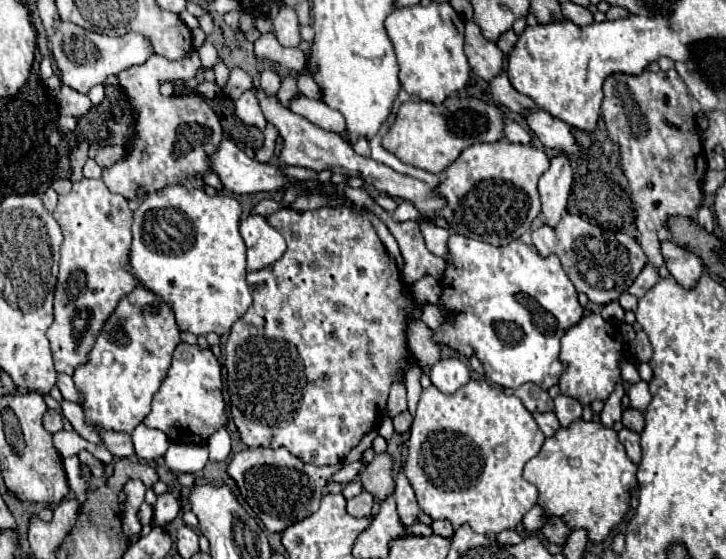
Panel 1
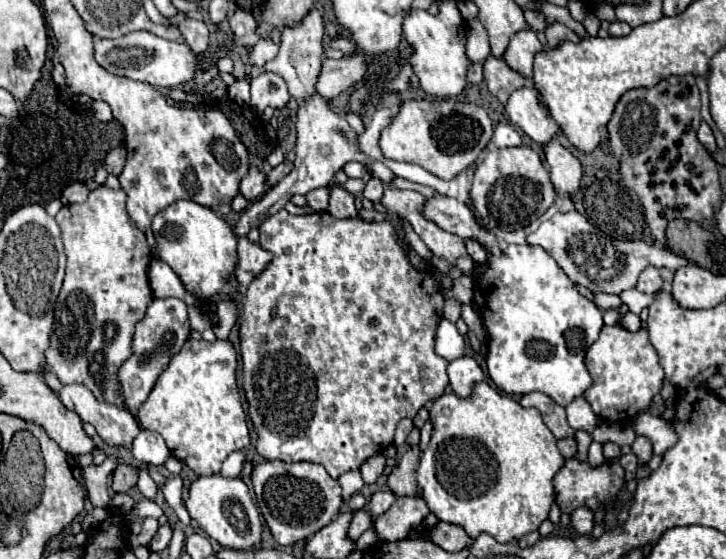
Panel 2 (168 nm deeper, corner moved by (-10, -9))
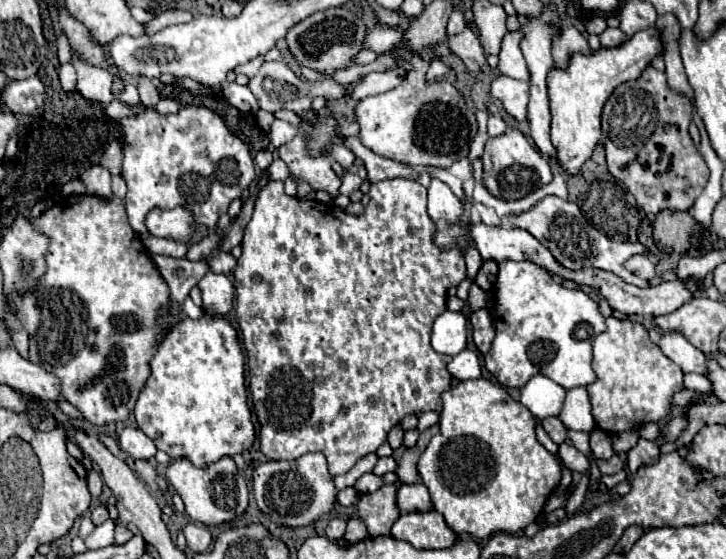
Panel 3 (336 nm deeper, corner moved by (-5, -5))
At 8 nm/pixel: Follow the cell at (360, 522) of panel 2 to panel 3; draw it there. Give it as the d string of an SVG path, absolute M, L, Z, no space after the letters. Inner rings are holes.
M331 519L325 533L329 539L339 539L345 535L345 529L347 529L347 523L343 519Z

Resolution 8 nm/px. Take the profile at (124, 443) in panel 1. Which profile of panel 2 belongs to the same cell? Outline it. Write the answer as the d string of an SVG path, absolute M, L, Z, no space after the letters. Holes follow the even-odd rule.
M62 385L58 397L64 407L74 411L82 421L90 421L106 445L128 447L140 431L138 421L128 409L98 403L82 385Z

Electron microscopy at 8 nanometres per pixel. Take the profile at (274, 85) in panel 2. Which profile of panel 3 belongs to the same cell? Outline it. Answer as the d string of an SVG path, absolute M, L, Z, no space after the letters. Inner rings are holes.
M271 61L271 63L263 63L259 73L255 77L249 79L249 89L251 93L255 95L257 103L261 109L269 111L269 113L275 113L279 109L289 109L289 111L295 111L295 113L301 113L301 111L307 111L311 109L311 101L313 97L317 95L323 95L327 99L341 99L347 91L345 85L339 85L335 81L319 81L319 83L305 83L301 81L283 61Z

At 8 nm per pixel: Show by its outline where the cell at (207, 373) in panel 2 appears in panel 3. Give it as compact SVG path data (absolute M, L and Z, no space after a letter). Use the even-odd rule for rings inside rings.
M205 313L199 321L185 317L159 345L151 359L151 375L141 389L133 409L137 427L145 431L157 449L165 451L171 459L189 459L195 467L207 467L221 457L243 453L255 441L255 427L245 391L245 361L239 347L237 331L225 317Z

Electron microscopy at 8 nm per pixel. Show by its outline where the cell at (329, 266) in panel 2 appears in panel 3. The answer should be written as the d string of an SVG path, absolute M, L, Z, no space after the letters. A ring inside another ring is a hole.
M385 179L371 185L369 205L363 215L351 217L333 203L319 203L299 197L287 197L283 191L283 181L269 181L255 203L253 217L245 227L243 235L243 253L237 259L237 269L233 277L235 285L235 313L237 323L243 333L243 343L247 351L249 365L249 391L253 409L259 421L259 445L265 457L275 461L293 461L309 451L319 451L327 457L329 473L341 475L347 473L359 459L369 453L375 453L385 441L389 429L399 423L409 413L419 411L441 411L441 393L449 389L451 375L445 365L451 361L449 355L441 355L431 349L429 333L437 315L441 315L447 305L447 289L465 279L465 261L457 251L441 251L433 247L433 223L429 223L429 213L425 211L427 189L411 179Z

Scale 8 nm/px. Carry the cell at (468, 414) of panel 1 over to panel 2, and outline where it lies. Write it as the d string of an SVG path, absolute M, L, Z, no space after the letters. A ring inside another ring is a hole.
M486 381L474 385L470 397L458 397L444 393L434 401L430 411L434 423L432 439L420 457L418 487L426 499L430 511L446 523L462 527L472 539L480 533L488 533L500 543L520 539L530 531L536 531L554 503L552 479L564 465L564 457L556 447L556 439L544 425L536 407L522 407L512 397L500 393Z

